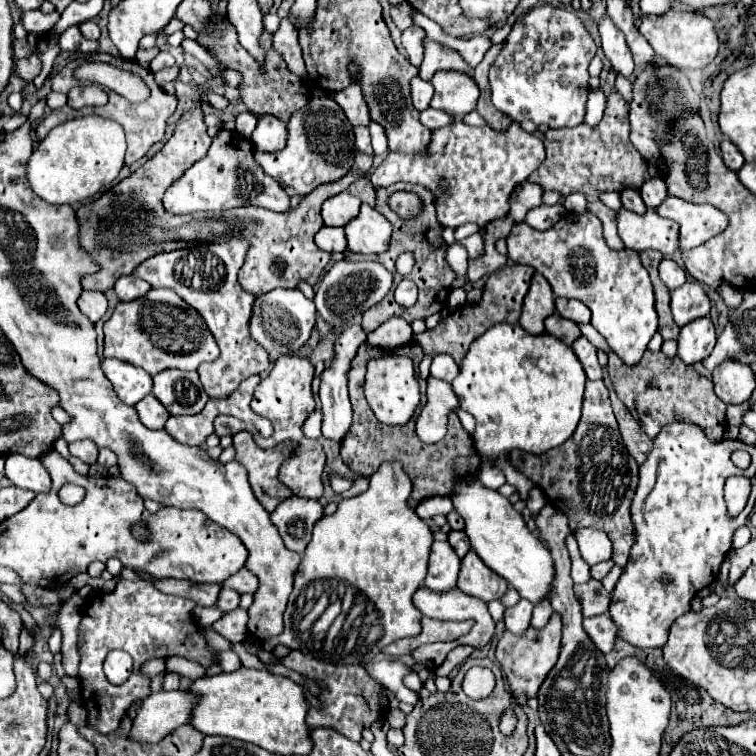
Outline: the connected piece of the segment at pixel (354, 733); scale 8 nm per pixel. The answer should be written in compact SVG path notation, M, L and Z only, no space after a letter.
M291 651L283 659L283 665L297 673L303 673L309 679L317 679L317 683L323 681L327 685L327 689L321 689L321 697L319 697L323 709L313 709L313 707L309 709L307 723L311 729L333 727L351 741L361 741L361 731L385 717L385 705L379 697L379 685L367 675L367 671L361 665L333 665L333 663L317 661L311 655L303 655L301 651Z

